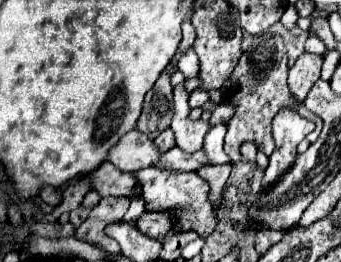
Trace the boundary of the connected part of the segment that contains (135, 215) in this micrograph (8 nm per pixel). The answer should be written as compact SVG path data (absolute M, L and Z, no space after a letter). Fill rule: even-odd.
M141 195L131 200L133 201L130 202L131 205L129 206L126 214L124 215L121 223L138 219L145 211L145 201Z

